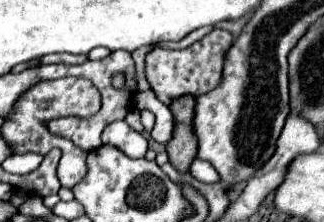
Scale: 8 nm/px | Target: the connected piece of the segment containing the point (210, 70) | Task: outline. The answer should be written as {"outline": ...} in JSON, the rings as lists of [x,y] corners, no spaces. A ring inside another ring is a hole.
{"outline":[[[212,30],[202,40],[194,42],[192,46],[184,50],[164,50],[154,48],[146,54],[146,80],[150,88],[154,90],[156,98],[168,106],[168,100],[176,100],[184,94],[202,96],[218,86],[218,80],[222,76],[222,60],[226,54],[226,48],[232,44],[232,34],[226,30]]]}

